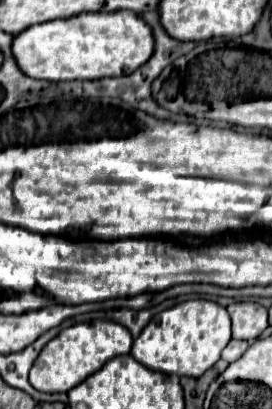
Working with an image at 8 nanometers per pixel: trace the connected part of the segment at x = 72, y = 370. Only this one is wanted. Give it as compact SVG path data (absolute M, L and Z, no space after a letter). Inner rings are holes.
M94 320L89 323L78 323L68 329L62 329L38 355L36 363L30 369L30 383L38 391L46 393L66 393L88 375L96 373L106 361L118 355L126 355L132 349L130 331L110 320Z

